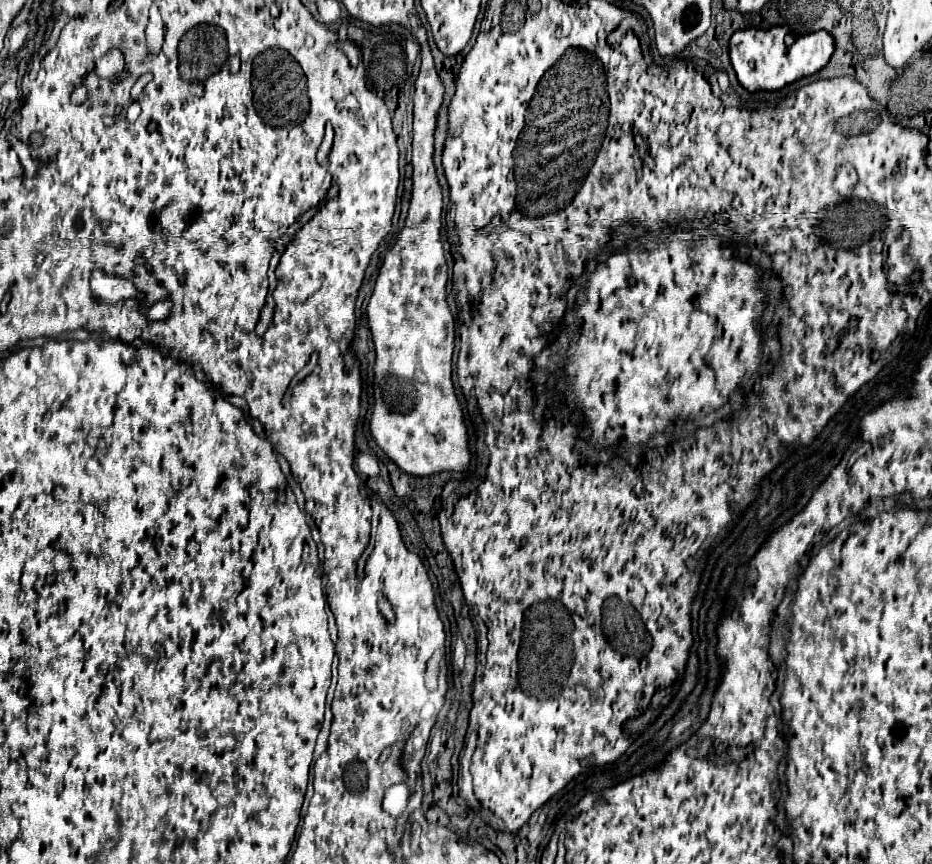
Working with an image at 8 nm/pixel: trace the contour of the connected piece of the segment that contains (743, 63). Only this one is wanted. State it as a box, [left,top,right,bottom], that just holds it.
[730,27,834,91]

